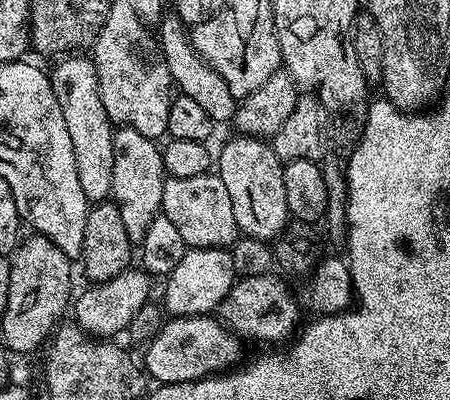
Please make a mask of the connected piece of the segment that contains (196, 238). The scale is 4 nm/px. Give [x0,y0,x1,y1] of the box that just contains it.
[161,173,239,248]

